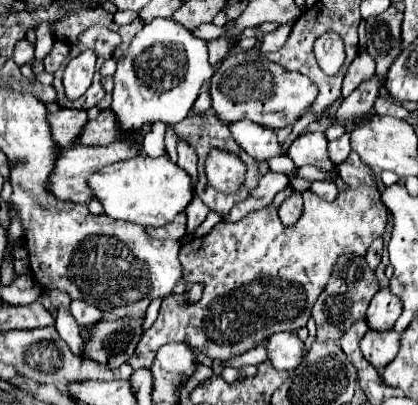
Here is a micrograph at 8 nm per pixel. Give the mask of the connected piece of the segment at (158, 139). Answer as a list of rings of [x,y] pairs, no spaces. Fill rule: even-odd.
[[[155,122],[150,132],[143,139],[143,151],[150,157],[159,157],[166,154],[165,150],[166,125],[163,122]]]

